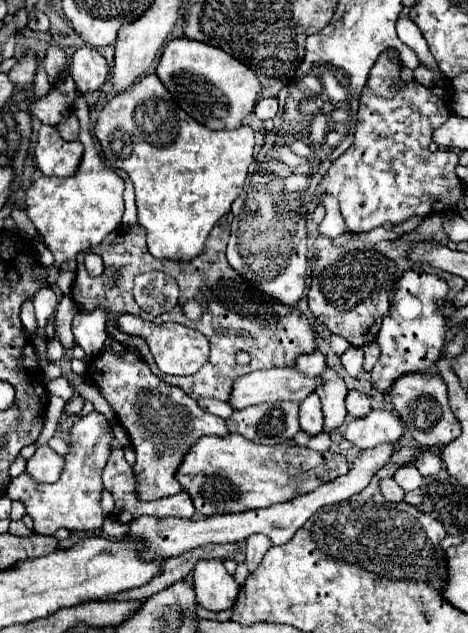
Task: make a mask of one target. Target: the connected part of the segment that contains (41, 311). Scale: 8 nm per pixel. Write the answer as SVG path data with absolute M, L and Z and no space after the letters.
M43 287L35 297L33 297L33 305L35 305L35 315L37 315L37 325L41 331L45 331L47 319L55 313L57 309L57 299L55 293L49 287Z

